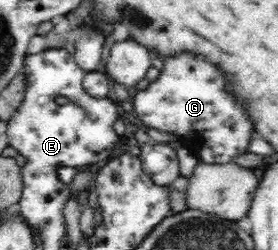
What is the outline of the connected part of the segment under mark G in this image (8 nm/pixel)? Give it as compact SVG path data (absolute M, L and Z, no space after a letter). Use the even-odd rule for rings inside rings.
M182 53L178 57L166 57L163 59L163 63L159 77L151 82L147 89L132 92L136 117L148 127L157 129L162 133L173 133L180 140L186 141L197 159L202 162L234 162L235 157L242 152L248 152L254 132L253 127L251 127L245 111L239 107L239 101L227 93L225 79L221 77L221 73L201 57L187 55L187 53Z

